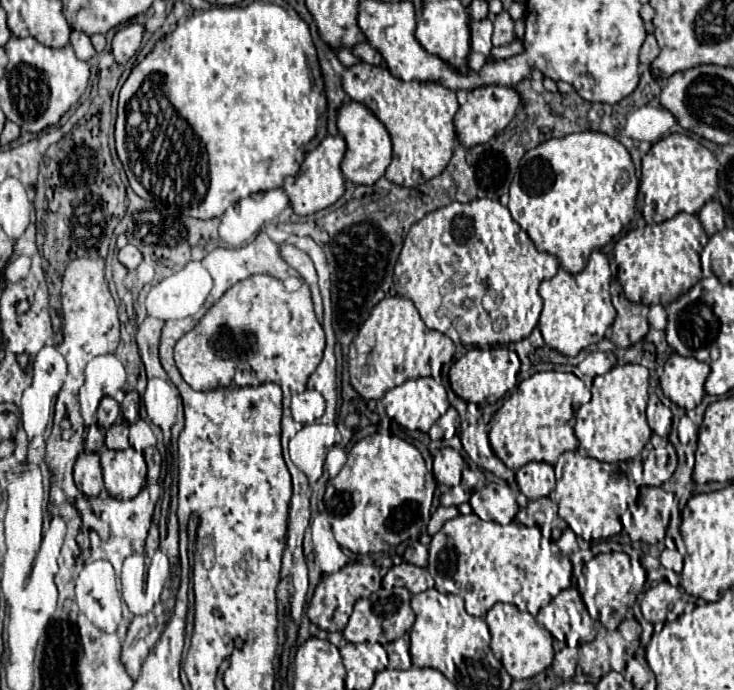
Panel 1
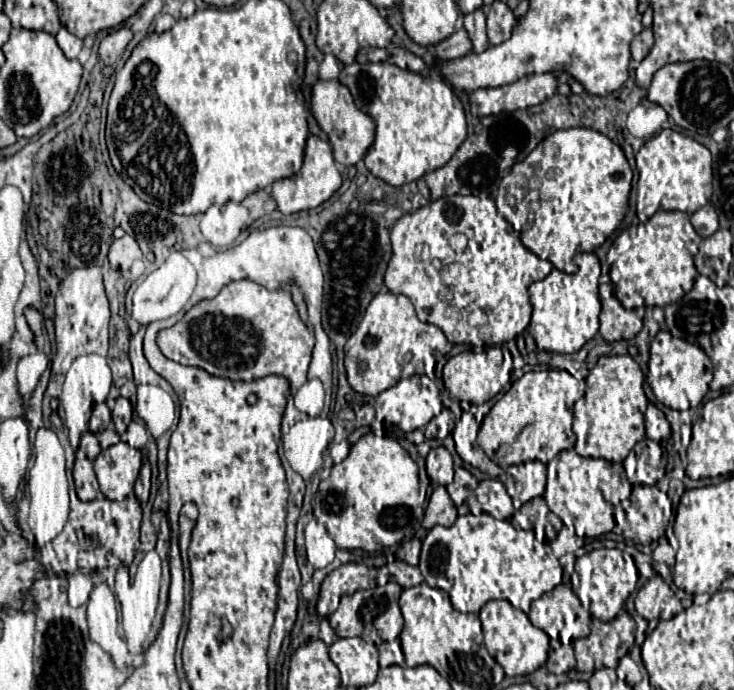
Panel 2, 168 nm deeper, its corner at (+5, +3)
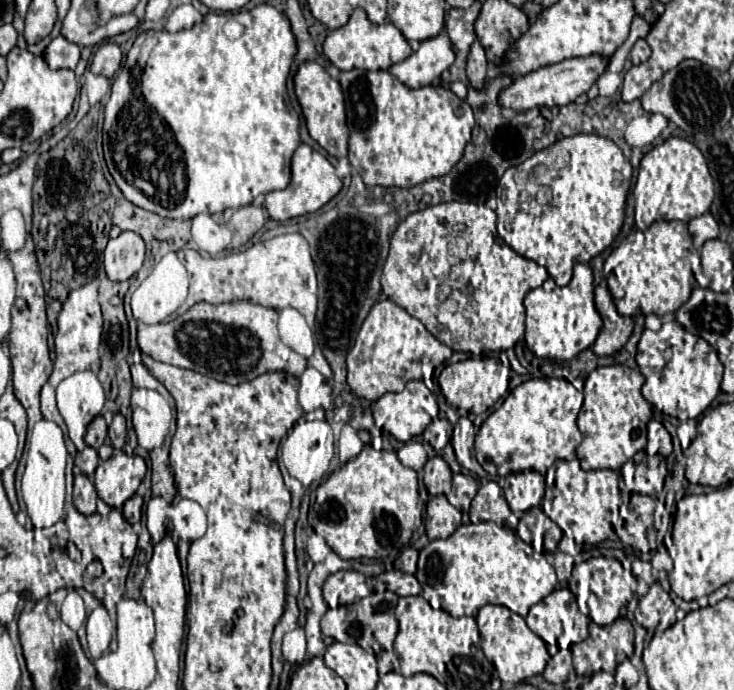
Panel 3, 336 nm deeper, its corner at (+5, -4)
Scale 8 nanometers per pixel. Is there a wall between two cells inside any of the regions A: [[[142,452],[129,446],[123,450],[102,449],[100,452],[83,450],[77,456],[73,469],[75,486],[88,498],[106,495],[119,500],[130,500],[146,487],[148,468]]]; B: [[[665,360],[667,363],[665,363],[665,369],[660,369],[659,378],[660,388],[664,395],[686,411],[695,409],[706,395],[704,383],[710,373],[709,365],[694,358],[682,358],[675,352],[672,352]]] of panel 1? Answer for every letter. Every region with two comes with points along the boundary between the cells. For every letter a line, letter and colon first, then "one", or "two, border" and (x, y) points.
A: two, border (100, 452), (99, 459), (104, 490)
B: one

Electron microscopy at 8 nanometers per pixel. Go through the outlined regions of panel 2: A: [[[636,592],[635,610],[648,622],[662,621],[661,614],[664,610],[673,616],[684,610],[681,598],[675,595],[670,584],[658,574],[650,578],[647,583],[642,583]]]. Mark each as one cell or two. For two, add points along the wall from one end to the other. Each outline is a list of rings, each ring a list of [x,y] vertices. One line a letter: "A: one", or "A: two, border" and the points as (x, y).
A: one

